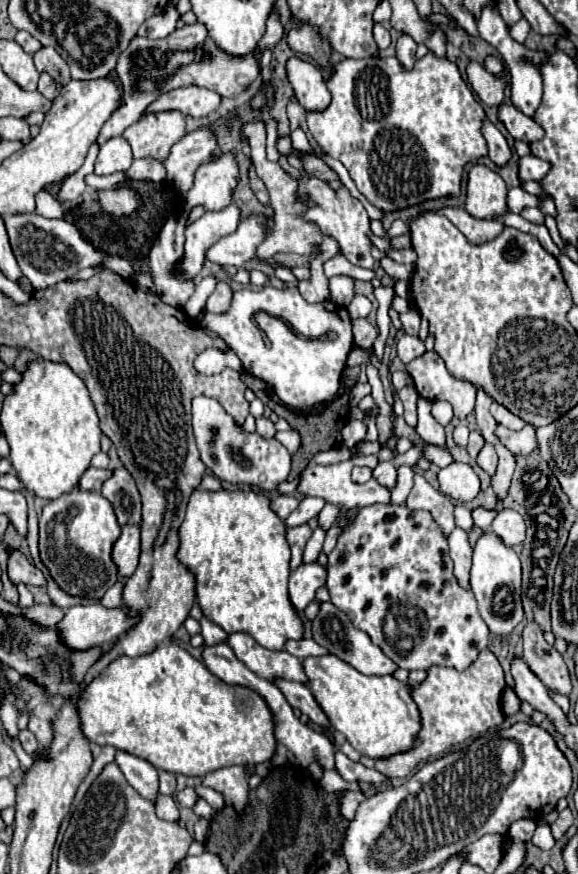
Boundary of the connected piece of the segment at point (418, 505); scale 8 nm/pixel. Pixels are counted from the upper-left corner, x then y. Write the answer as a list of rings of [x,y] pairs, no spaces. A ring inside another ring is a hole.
[[[415,473],[415,485],[407,497],[407,507],[409,509],[425,509],[433,515],[433,519],[437,521],[437,525],[441,527],[443,535],[449,537],[451,531],[455,529],[455,521],[453,521],[453,499],[437,493],[419,473]]]

